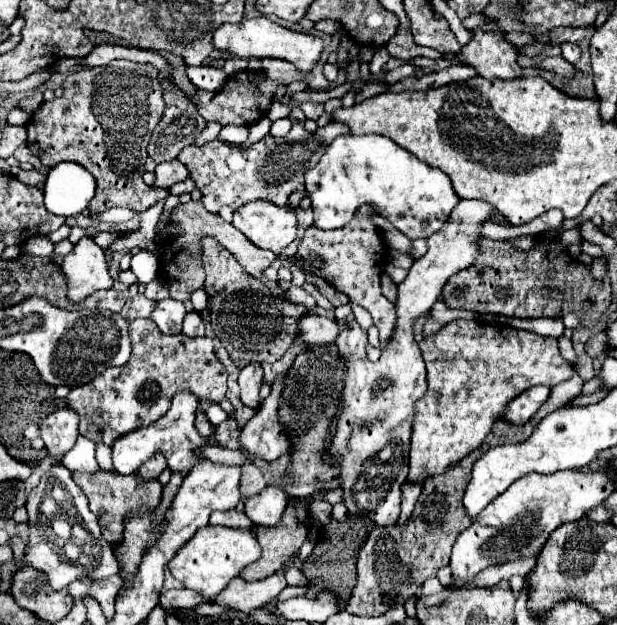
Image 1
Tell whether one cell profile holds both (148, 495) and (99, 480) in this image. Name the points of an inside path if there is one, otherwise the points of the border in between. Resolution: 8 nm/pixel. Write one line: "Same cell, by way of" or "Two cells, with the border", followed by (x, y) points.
Same cell, by way of (137, 493)

